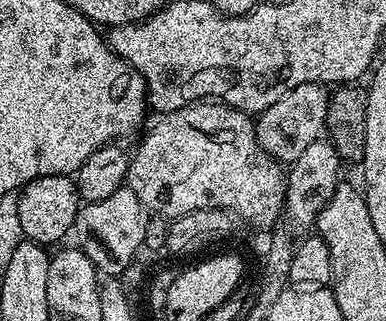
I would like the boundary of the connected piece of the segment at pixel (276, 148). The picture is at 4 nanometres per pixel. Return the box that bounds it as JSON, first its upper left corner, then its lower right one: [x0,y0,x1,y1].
[255,83,330,165]

